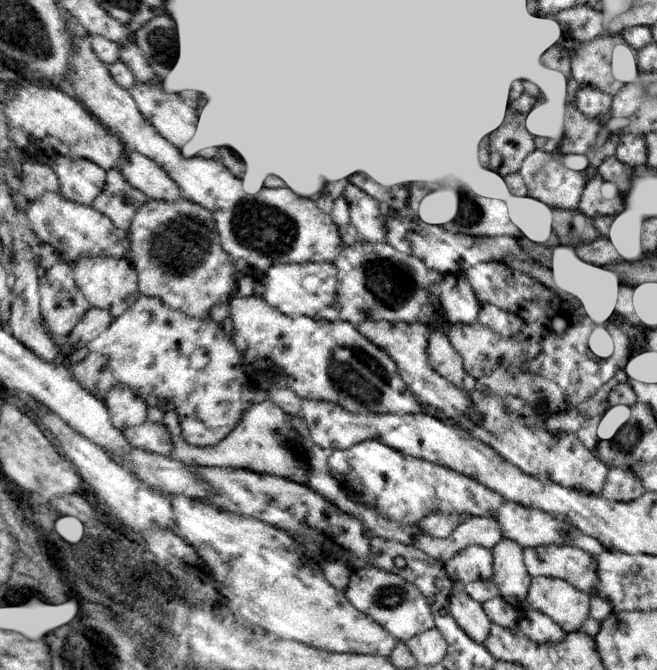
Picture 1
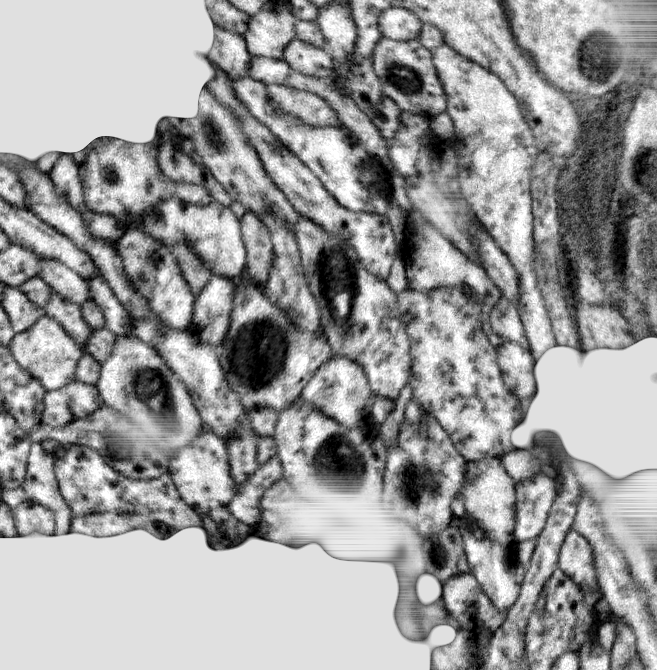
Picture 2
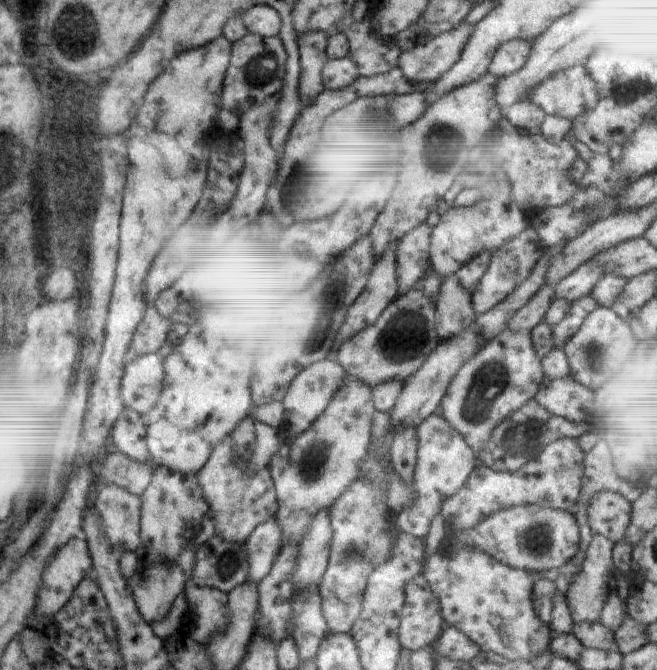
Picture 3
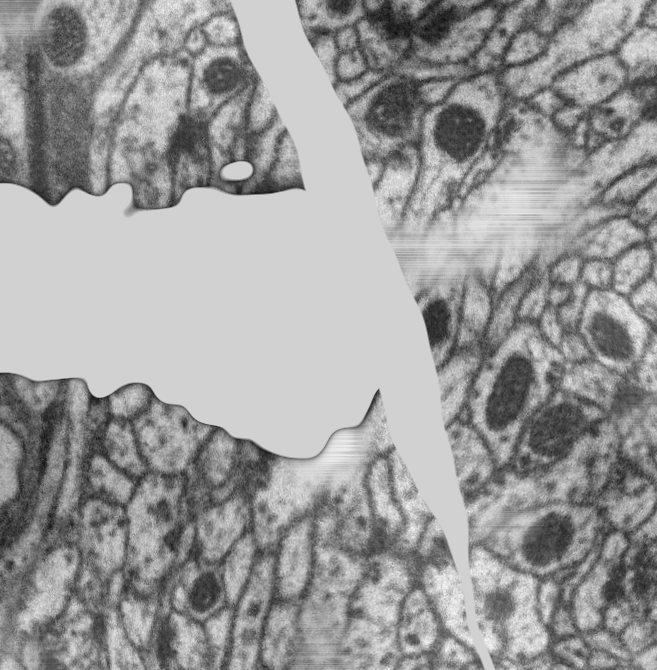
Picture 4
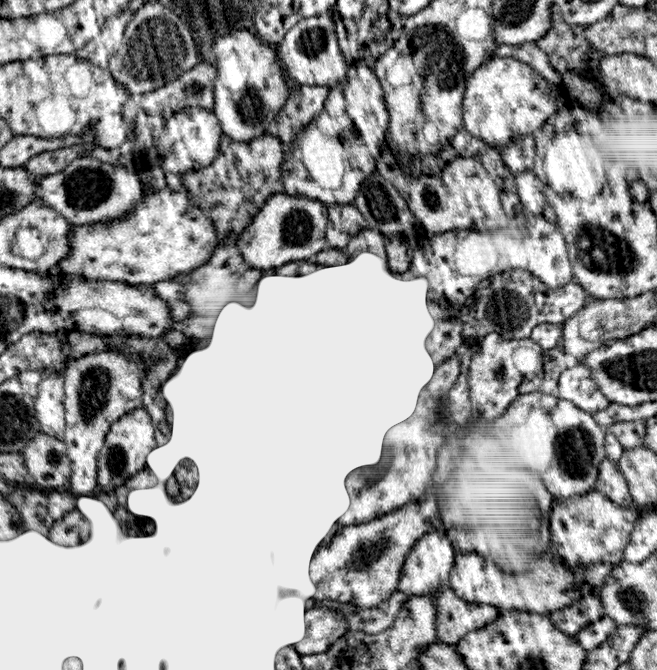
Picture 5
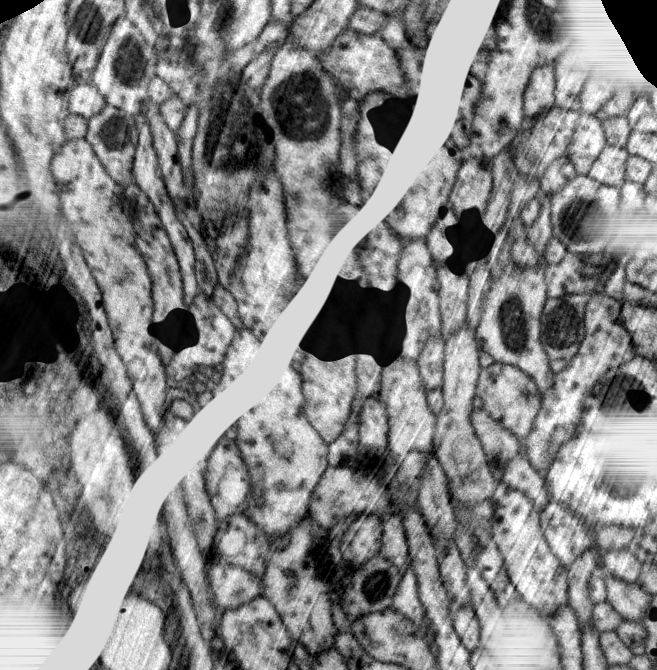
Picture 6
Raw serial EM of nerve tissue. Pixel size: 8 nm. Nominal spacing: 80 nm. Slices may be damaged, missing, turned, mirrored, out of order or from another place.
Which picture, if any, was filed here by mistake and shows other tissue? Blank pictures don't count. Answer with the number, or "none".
5

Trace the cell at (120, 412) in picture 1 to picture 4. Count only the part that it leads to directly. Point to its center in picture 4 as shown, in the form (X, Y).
(129, 391)

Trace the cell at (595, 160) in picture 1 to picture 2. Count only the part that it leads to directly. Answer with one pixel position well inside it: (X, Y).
(13, 391)

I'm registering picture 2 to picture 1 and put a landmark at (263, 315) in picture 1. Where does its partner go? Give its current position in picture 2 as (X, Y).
(380, 373)

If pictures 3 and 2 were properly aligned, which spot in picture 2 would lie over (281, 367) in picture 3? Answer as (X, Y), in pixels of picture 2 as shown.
(375, 361)

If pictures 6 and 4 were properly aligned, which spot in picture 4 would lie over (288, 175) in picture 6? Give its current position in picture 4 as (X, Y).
(428, 171)

